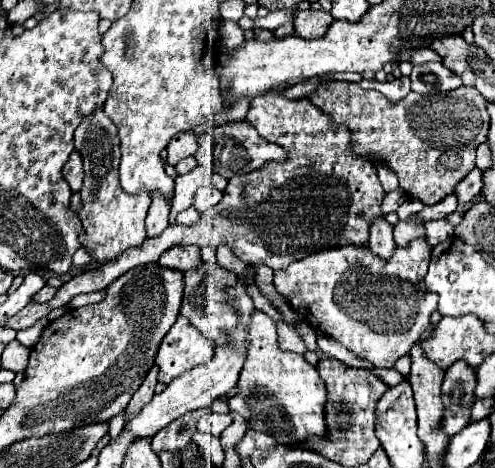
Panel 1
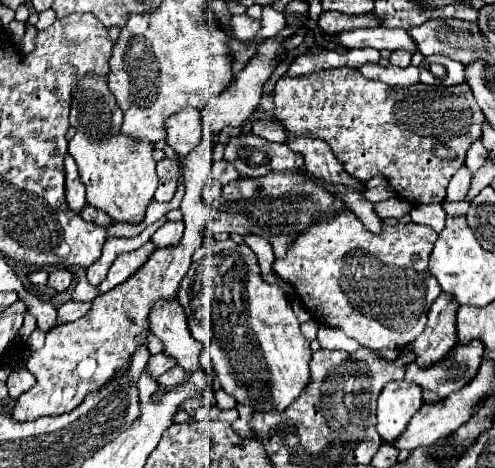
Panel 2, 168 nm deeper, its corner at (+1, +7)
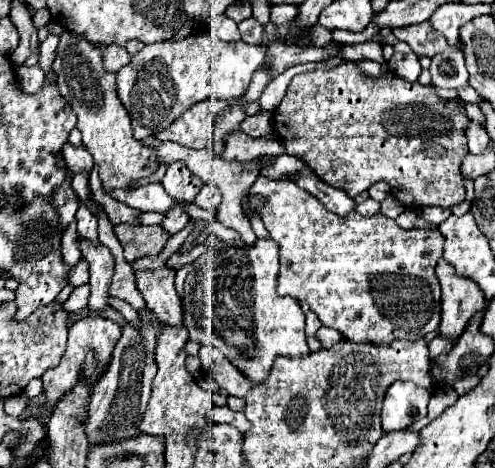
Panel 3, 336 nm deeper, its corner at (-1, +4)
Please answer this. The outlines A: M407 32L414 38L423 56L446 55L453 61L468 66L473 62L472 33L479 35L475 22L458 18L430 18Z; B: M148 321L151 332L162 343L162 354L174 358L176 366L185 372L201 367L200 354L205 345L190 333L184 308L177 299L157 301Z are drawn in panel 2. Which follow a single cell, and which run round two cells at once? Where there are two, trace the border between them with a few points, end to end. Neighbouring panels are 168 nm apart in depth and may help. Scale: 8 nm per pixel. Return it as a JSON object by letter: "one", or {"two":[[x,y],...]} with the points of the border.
{"A":"one","B":"one"}

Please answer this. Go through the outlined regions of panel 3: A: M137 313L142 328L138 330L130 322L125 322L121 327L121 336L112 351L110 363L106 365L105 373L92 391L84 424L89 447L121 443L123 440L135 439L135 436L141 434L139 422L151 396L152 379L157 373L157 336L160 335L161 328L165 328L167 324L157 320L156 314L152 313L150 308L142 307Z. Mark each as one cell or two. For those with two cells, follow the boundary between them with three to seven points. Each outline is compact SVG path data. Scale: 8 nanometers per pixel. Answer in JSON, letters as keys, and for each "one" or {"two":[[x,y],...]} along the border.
{"A":"one"}

